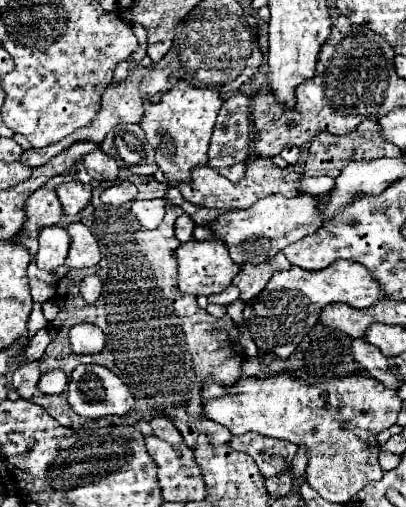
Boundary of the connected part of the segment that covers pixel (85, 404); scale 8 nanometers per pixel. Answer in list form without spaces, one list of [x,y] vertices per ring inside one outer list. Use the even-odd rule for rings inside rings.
[[[80,364],[72,372],[72,378],[68,382],[68,402],[70,402],[72,410],[80,416],[102,418],[102,416],[124,416],[124,414],[128,414],[130,408],[134,406],[134,396],[130,394],[128,386],[124,386],[124,382],[120,382],[120,378],[116,378],[116,374],[112,374],[110,370],[106,370],[102,366],[96,368],[90,364]]]

